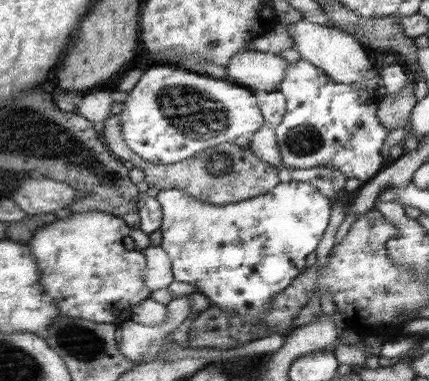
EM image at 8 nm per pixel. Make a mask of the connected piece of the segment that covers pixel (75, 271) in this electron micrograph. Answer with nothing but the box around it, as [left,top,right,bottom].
[28,212,151,323]

